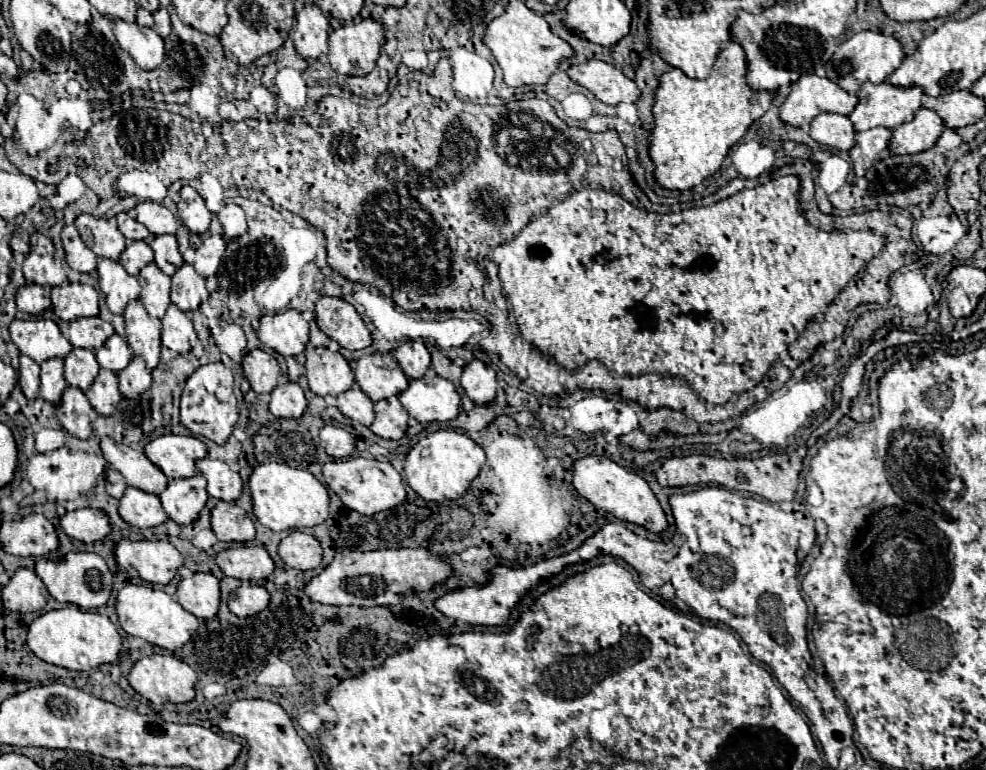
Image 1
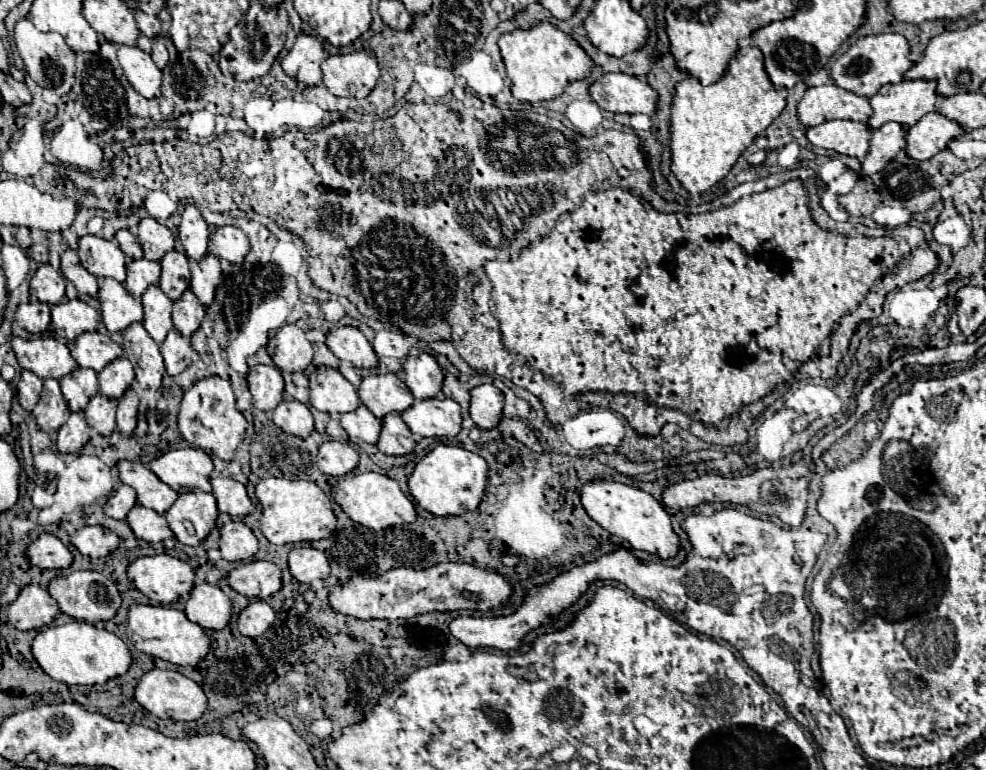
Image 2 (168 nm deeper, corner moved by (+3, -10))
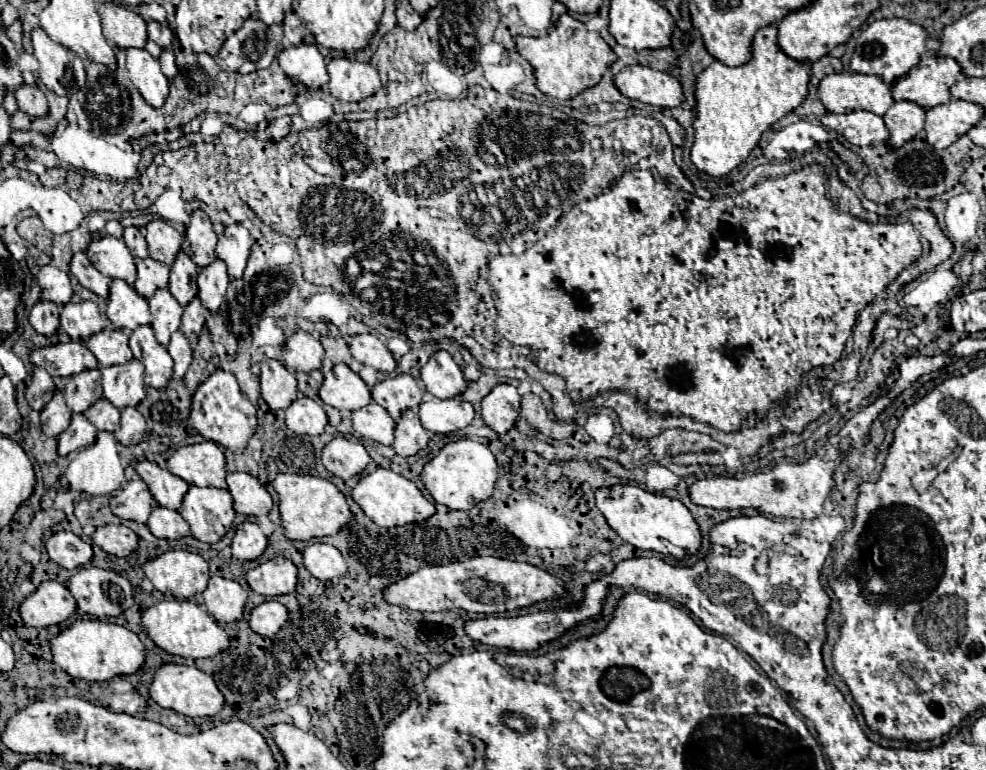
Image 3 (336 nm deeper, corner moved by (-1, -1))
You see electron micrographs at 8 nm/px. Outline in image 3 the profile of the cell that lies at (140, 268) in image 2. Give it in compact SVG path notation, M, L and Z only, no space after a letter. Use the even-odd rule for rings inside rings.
M144 258L144 260L136 260L136 268L138 268L138 278L136 278L136 292L144 298L150 298L156 290L166 288L168 286L168 274L170 268L162 262L156 262L152 258Z

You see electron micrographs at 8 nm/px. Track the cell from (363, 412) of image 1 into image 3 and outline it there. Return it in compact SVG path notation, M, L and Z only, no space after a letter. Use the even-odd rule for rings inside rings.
M370 402L368 406L352 412L352 424L362 438L370 438L384 446L392 446L394 442L396 422L390 418L388 410L384 410L376 402Z

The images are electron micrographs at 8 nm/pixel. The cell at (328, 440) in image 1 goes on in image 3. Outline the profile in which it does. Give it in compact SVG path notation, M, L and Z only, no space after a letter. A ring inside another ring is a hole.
M334 438L322 450L322 464L326 470L342 480L350 480L352 476L360 474L370 462L370 456L362 442L354 442L348 438Z

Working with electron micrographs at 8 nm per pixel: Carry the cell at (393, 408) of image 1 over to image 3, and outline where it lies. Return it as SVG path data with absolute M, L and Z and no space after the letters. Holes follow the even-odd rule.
M406 410L396 424L396 440L392 444L394 452L400 456L414 456L428 446L428 432L422 428L418 414Z

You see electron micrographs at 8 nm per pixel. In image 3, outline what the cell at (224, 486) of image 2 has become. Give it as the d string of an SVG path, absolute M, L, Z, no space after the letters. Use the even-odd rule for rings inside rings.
M228 474L228 490L234 498L234 510L246 516L266 516L272 510L272 496L268 490L250 474Z

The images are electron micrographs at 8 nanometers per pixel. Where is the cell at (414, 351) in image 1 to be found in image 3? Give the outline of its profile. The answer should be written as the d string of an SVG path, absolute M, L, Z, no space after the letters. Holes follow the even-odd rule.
M444 350L430 356L428 364L420 372L420 380L424 382L426 392L430 392L442 400L460 396L468 388L468 382L462 374L462 368Z

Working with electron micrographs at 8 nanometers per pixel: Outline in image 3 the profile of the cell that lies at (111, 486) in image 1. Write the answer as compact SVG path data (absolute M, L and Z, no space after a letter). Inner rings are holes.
M134 476L116 496L110 498L110 508L118 518L134 520L134 522L148 522L148 516L152 512L154 498L140 476Z

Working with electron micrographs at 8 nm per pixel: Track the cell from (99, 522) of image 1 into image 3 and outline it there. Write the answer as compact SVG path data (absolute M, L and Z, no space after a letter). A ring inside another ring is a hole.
M108 524L108 526L98 528L92 536L92 542L98 544L104 552L118 558L126 558L138 548L138 536L122 524L120 526Z

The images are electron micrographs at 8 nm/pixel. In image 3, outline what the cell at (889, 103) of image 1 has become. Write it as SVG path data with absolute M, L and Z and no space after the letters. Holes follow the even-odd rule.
M926 54L908 76L902 76L892 84L892 98L912 100L920 106L932 108L950 100L950 86L960 76L960 64L954 58Z

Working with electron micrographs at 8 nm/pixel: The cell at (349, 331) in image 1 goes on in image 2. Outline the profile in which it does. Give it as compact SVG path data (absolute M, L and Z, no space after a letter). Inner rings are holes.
M350 325L334 327L328 331L324 343L338 359L350 361L354 367L372 369L378 365L372 345L358 327L350 327Z

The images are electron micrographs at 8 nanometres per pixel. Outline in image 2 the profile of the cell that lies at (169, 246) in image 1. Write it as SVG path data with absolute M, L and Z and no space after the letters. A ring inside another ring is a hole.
M170 251L160 259L162 265L162 275L160 275L160 289L176 301L190 285L190 269L188 269L188 259L184 253Z

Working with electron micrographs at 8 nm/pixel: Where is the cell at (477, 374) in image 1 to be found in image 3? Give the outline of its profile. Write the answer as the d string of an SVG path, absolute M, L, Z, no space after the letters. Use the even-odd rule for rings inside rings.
M510 384L496 386L482 400L482 420L498 434L506 434L520 416L520 394Z

